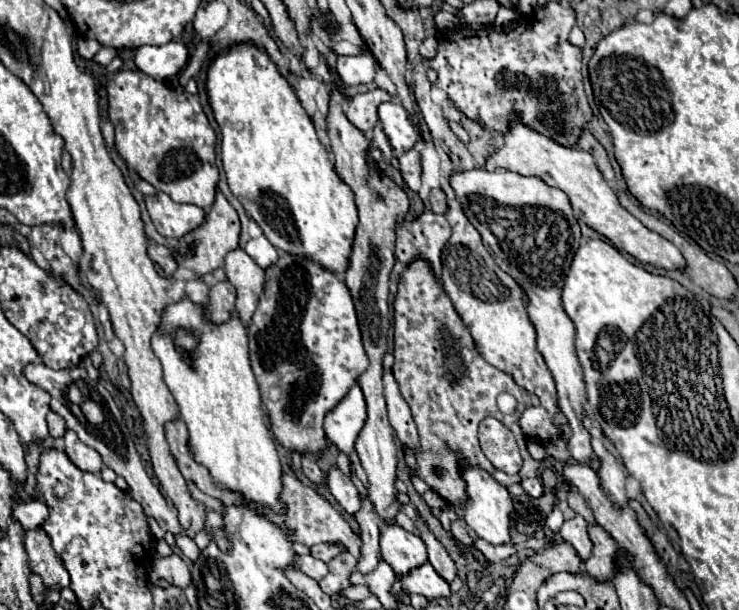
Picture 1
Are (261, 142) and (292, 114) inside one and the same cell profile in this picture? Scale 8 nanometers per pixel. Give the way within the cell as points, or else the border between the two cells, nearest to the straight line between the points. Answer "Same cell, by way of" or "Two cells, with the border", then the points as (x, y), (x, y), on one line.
Same cell, by way of (283, 134)

